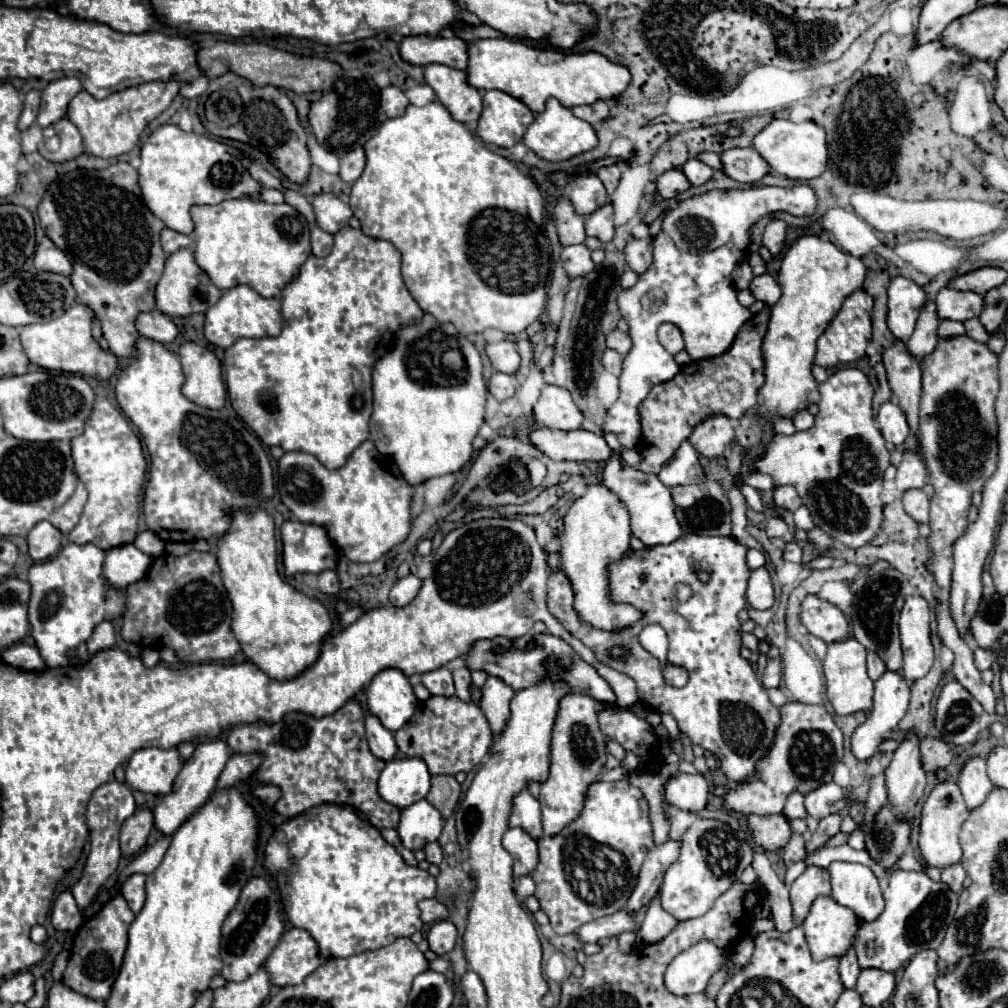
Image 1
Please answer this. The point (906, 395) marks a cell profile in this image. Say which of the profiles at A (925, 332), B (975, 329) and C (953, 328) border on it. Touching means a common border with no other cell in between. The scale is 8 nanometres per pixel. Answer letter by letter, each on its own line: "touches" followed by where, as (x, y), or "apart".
A: touches (911, 354)
B: apart
C: apart

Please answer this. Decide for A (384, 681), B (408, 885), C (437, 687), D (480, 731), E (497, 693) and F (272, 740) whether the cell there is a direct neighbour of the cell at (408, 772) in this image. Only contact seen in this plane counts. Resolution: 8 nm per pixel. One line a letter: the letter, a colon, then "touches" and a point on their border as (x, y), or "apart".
A: apart
B: apart
C: apart
D: touches (422, 759)
E: apart
F: touches (379, 793)

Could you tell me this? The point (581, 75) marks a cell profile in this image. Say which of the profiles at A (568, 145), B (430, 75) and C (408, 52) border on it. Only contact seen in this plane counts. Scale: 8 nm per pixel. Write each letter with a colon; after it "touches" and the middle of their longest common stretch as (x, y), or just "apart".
A: touches (557, 100)
B: touches (470, 84)
C: touches (467, 56)

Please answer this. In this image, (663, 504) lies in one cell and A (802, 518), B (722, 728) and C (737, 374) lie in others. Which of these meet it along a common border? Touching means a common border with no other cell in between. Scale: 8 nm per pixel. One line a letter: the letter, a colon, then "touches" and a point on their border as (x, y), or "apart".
A: apart
B: touches (663, 544)
C: touches (645, 472)

